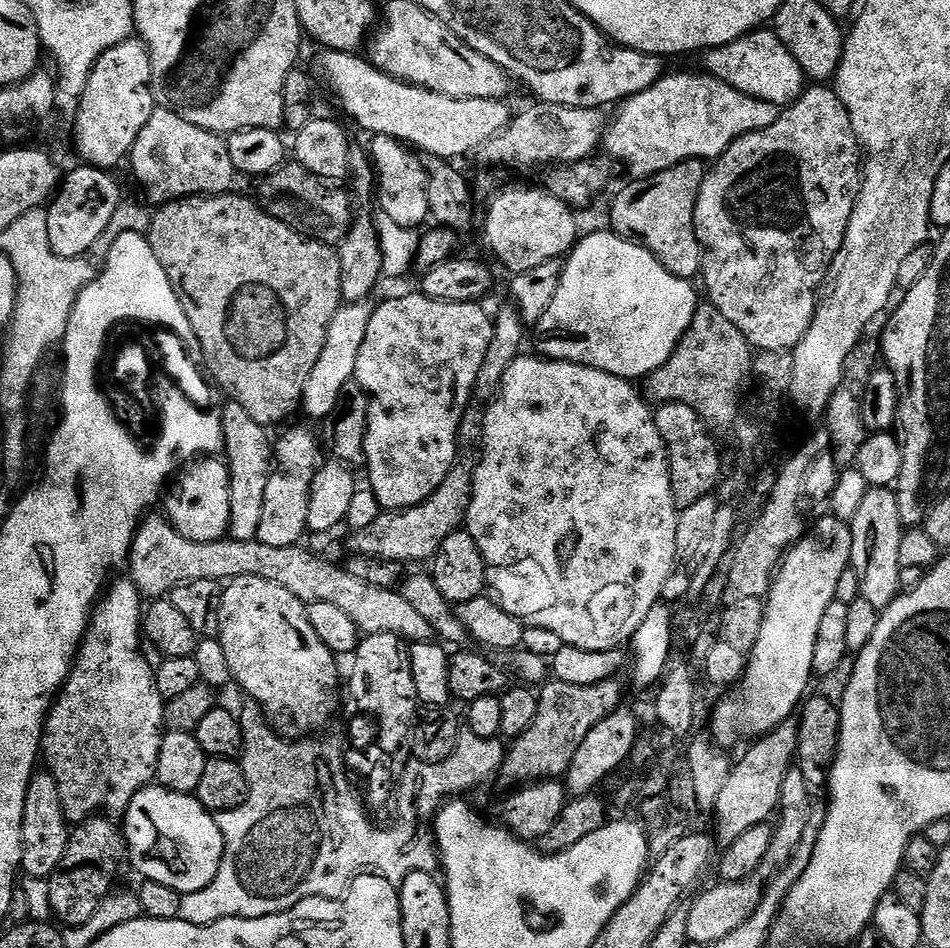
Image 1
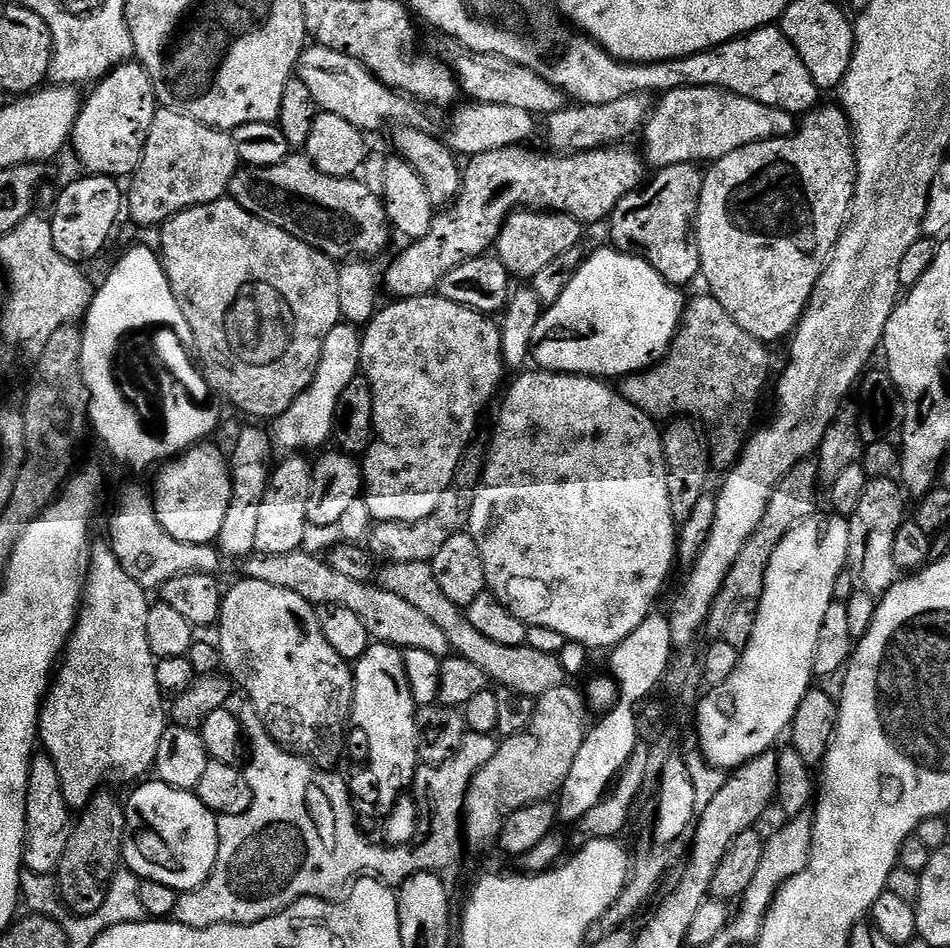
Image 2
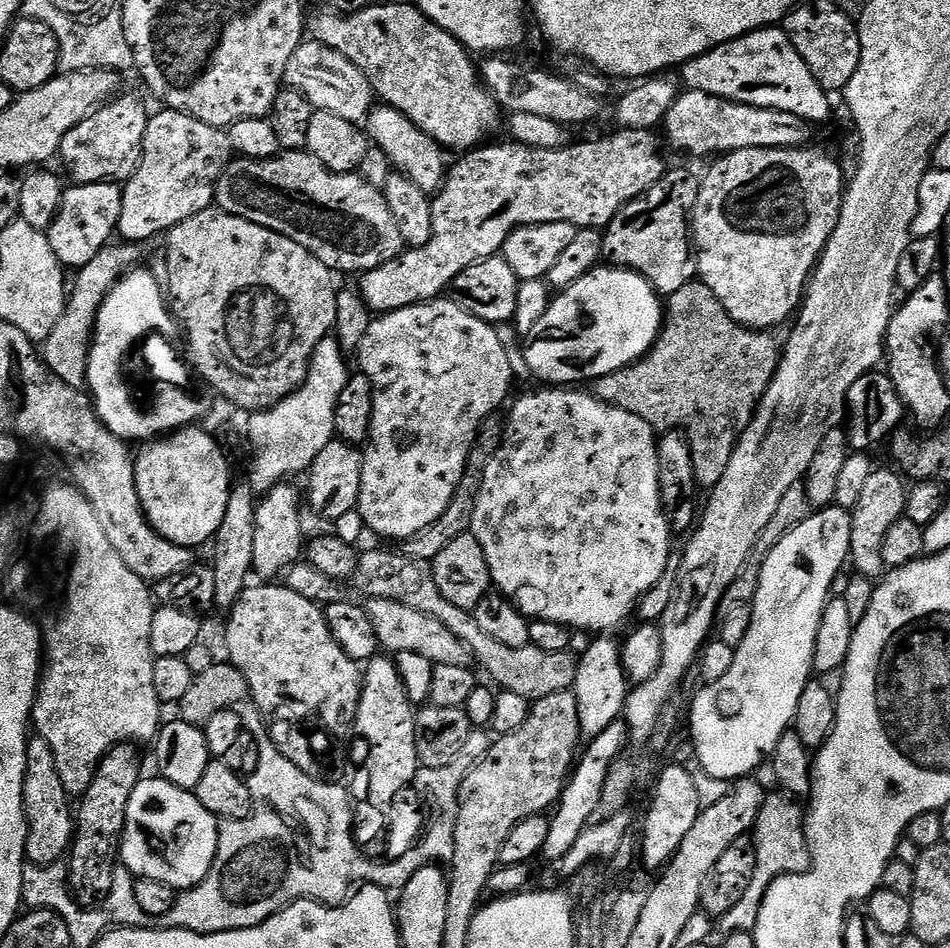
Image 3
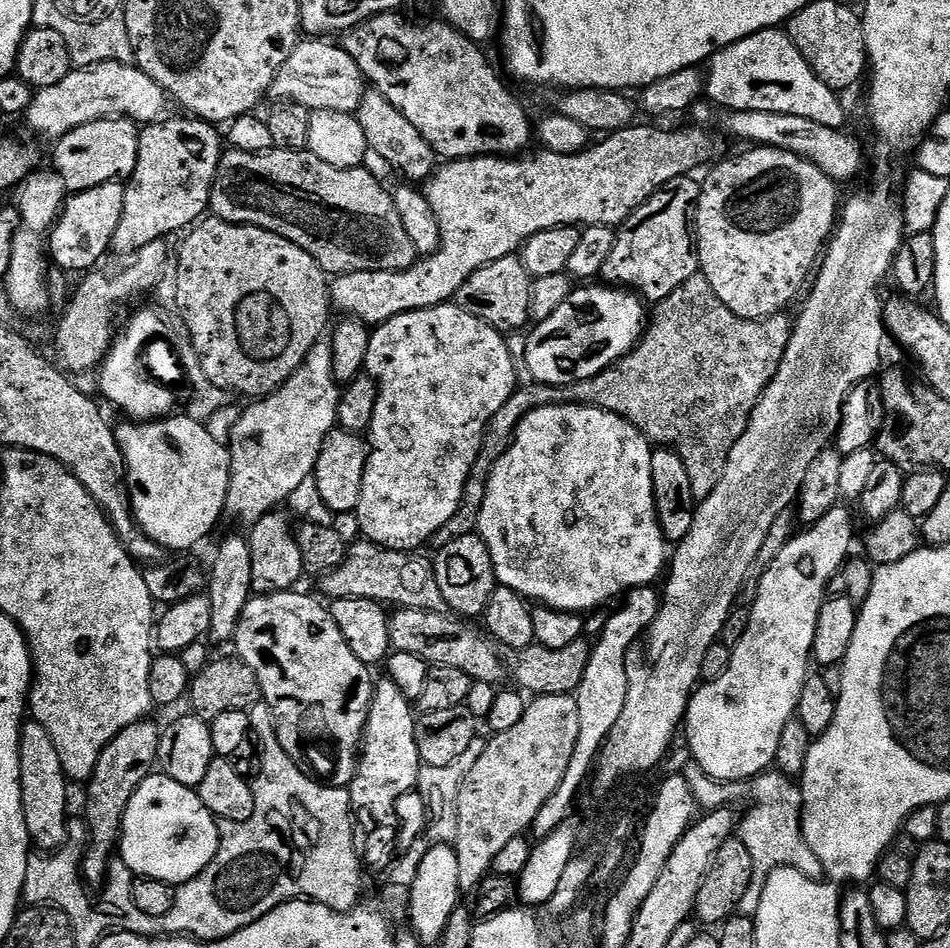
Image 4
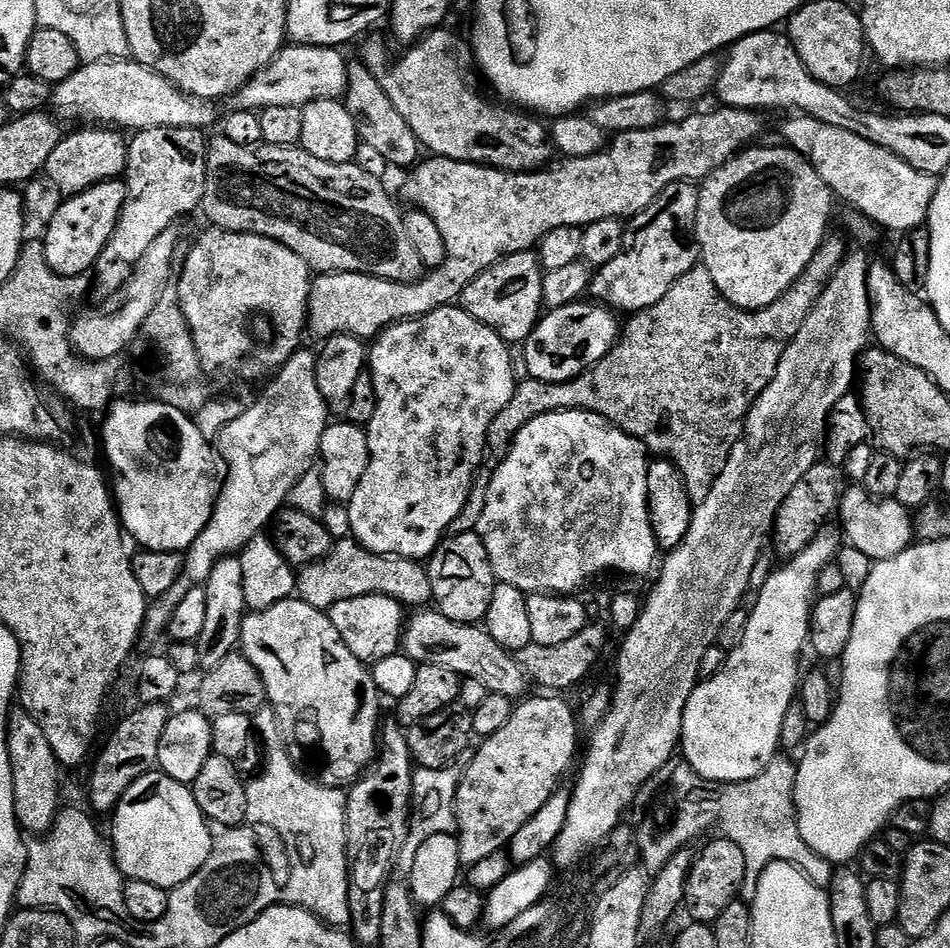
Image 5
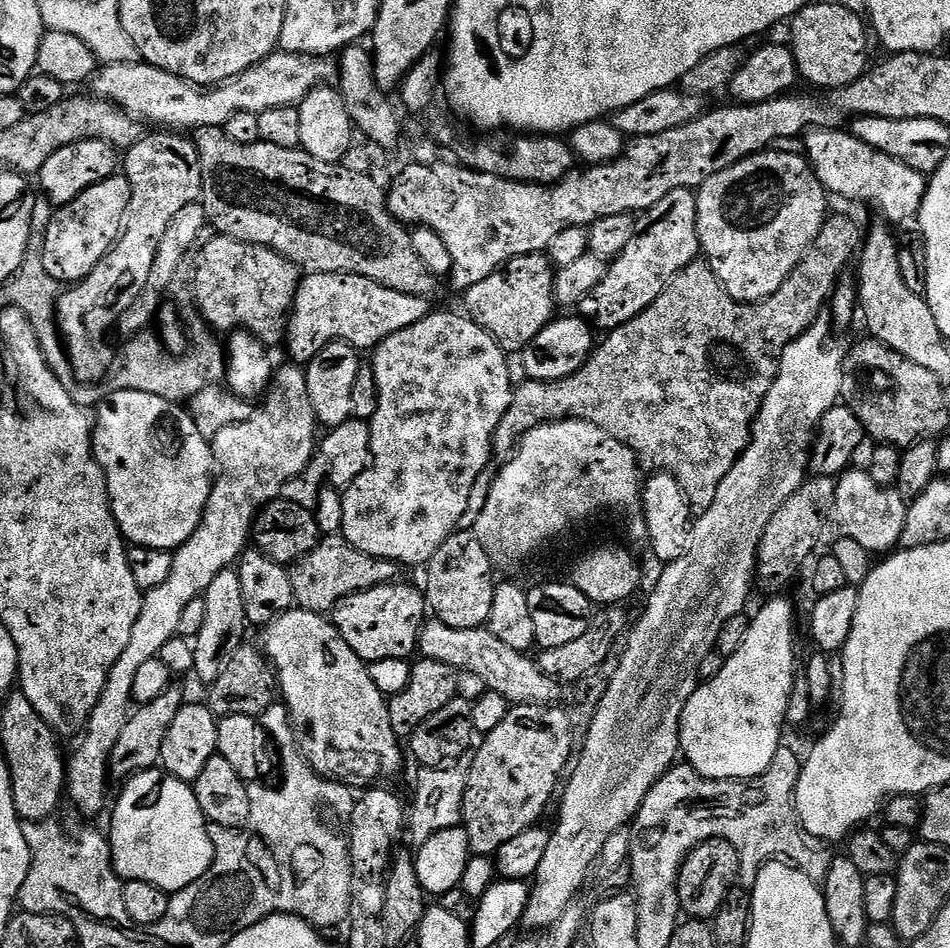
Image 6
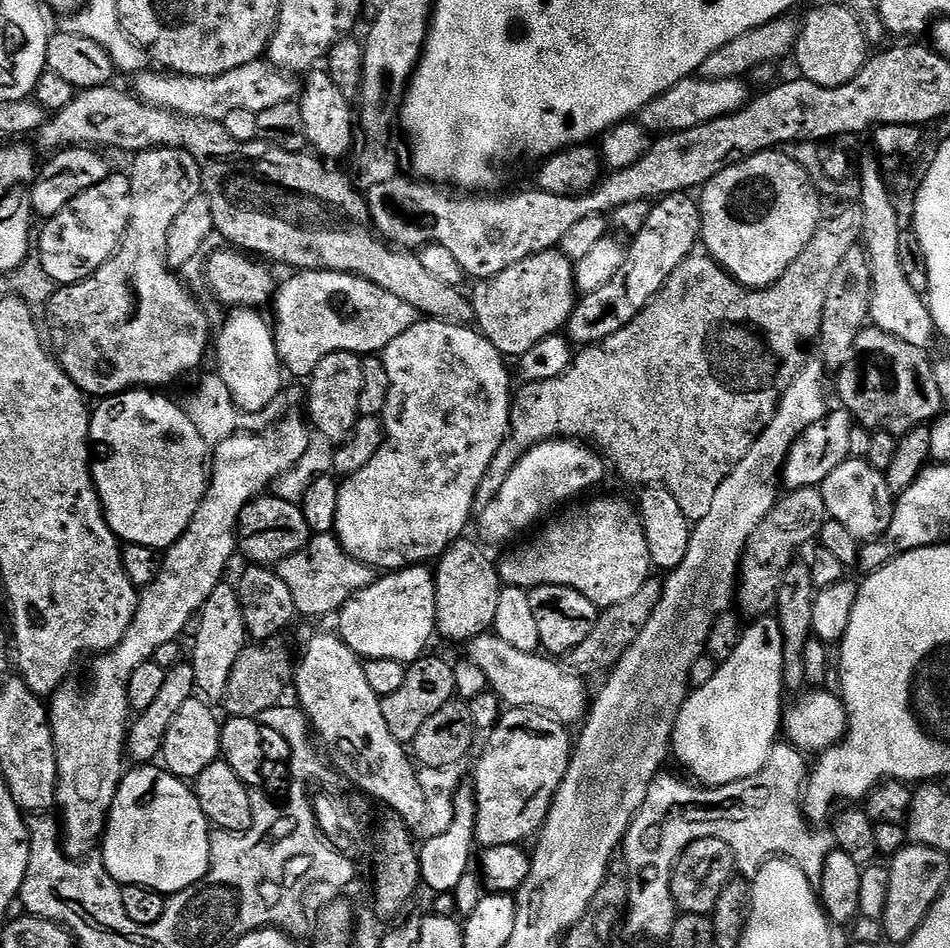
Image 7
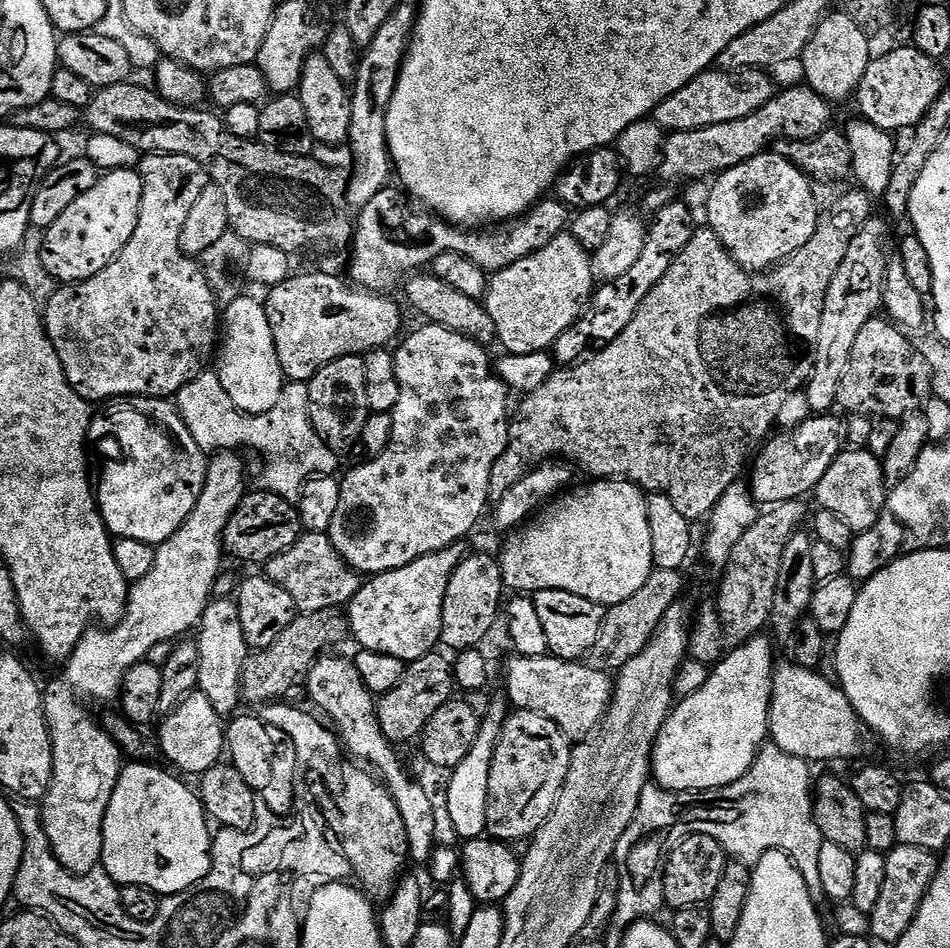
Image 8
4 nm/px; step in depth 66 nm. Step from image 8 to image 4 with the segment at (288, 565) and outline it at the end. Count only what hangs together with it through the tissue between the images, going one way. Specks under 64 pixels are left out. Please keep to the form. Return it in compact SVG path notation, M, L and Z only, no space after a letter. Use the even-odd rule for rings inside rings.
M363 538L348 545L348 552L344 555L344 561L337 566L333 572L319 577L318 584L322 591L328 595L329 601L345 600L354 598L355 600L374 600L378 604L391 606L393 609L413 608L414 610L426 610L427 612L449 611L448 603L442 598L442 590L438 590L438 578L434 574L434 563L428 560L424 554L416 552L399 552L389 548L379 548L377 544L371 544L369 540Z

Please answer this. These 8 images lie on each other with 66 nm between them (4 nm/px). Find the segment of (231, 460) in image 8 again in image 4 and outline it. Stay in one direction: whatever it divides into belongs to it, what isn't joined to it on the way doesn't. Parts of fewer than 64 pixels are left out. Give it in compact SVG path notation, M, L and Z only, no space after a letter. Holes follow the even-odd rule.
M321 342L316 344L308 353L305 354L303 362L294 370L293 374L277 392L271 392L269 396L257 399L247 409L241 411L238 422L231 425L230 428L230 451L232 454L232 473L230 474L230 486L228 487L228 497L226 498L226 512L230 517L237 516L245 526L257 524L267 512L275 511L281 507L280 503L287 501L298 490L298 486L302 486L302 482L306 482L316 471L316 463L318 462L318 454L324 445L324 439L334 431L337 427L336 423L336 407L340 404L341 389L336 383L334 374L332 373L332 346L331 343Z

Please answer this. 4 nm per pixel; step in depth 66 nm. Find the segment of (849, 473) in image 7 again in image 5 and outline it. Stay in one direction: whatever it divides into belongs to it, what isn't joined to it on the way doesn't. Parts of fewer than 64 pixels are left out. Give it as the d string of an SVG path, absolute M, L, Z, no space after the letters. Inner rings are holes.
M852 486L849 492L845 491L841 495L838 520L839 516L843 539L851 547L862 550L862 554L866 554L866 558L873 562L894 558L911 548L914 543L913 513L906 506L899 504L895 498L874 497L862 486Z

